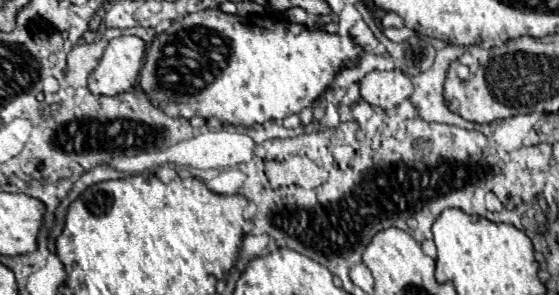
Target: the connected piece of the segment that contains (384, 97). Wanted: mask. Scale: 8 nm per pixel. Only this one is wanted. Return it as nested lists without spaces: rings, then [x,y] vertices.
[[[400,70],[390,72],[370,72],[360,82],[360,94],[362,98],[382,110],[390,110],[400,106],[404,100],[412,96],[412,82],[410,78]]]

